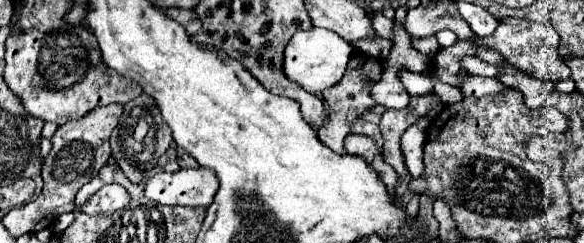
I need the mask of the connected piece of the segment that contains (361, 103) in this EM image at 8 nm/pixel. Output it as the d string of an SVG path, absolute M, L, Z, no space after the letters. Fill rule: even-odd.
M354 55L354 57L350 59L350 63L348 63L348 71L344 73L344 77L342 77L336 85L332 85L332 87L328 87L328 89L322 91L322 97L326 99L328 109L330 109L330 117L328 117L328 123L326 123L322 129L318 129L318 137L320 137L320 141L322 141L326 147L330 147L332 151L336 151L336 153L340 153L340 155L346 153L342 141L344 141L344 137L350 133L350 127L348 127L348 125L350 125L356 117L360 117L360 113L362 113L364 109L368 109L368 107L374 105L374 99L372 99L372 95L370 95L370 87L372 87L380 77L382 77L382 65L380 65L378 59L374 59L374 57L368 59L368 57L364 57L364 55Z

